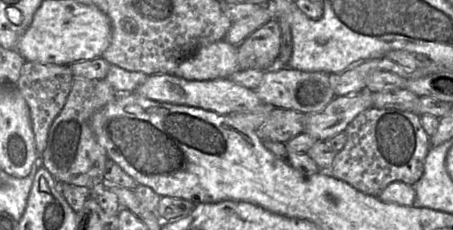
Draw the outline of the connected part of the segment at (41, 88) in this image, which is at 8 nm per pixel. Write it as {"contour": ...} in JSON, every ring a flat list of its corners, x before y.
{"contour":[[25,61,22,66,16,88,29,107,38,158,42,156,46,148,49,129,64,107,71,91,72,83,73,74,69,65,42,64,40,62]]}

